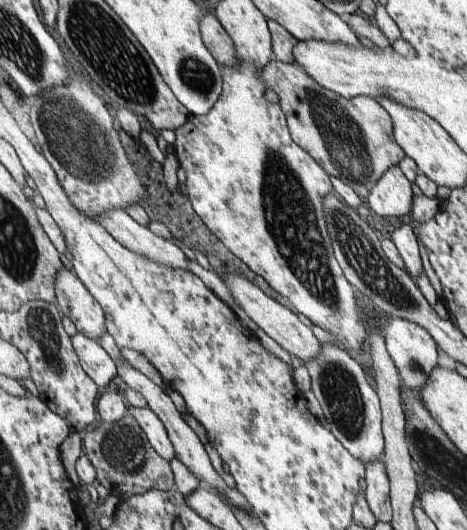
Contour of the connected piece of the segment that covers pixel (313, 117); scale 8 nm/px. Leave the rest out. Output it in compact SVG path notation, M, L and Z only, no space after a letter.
M273 59L260 70L260 79L266 88L273 88L277 93L278 105L287 115L288 130L297 144L308 151L329 174L353 188L362 200L369 196L370 190L373 190L373 185L382 174L385 174L389 167L398 165L406 156L394 139L392 118L373 97L359 95L355 98L345 98L322 87L295 62L286 63L279 59Z

